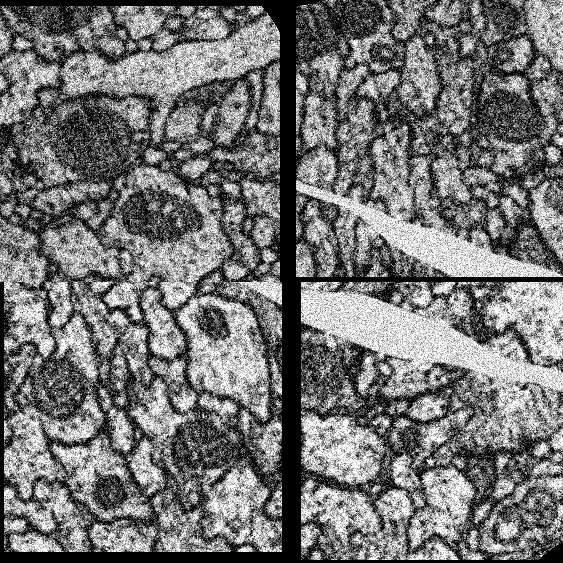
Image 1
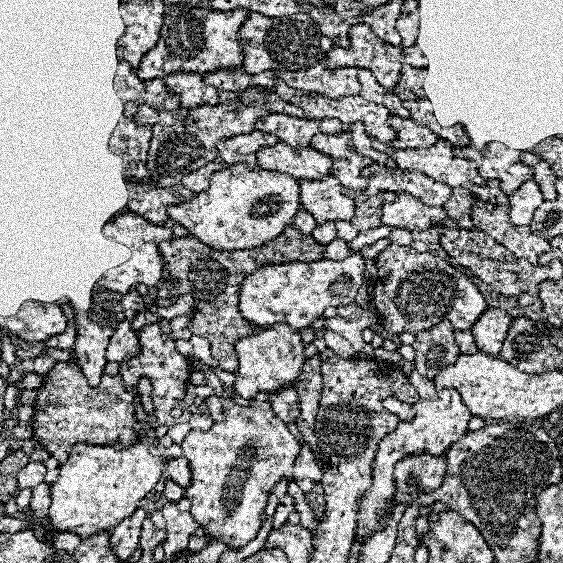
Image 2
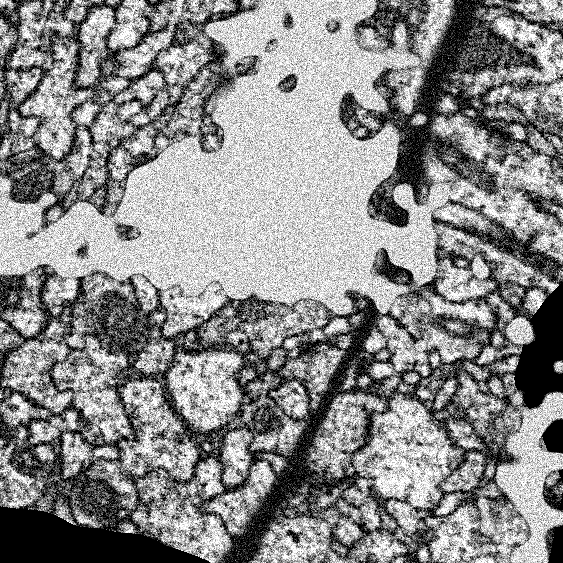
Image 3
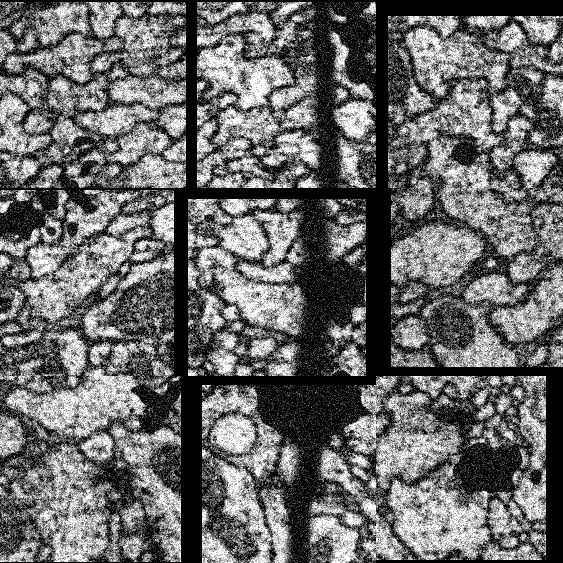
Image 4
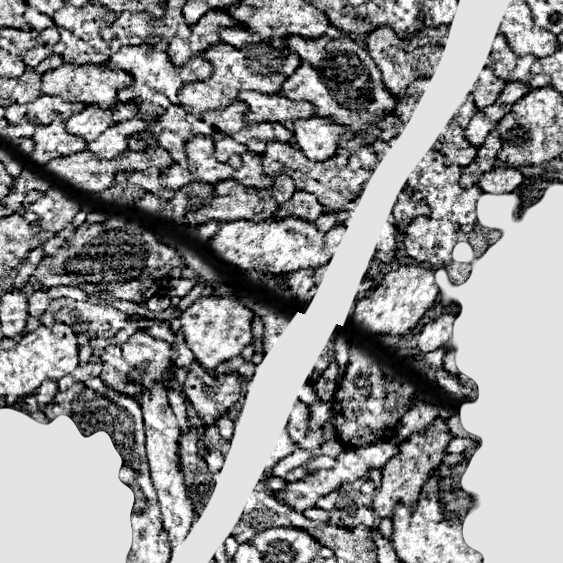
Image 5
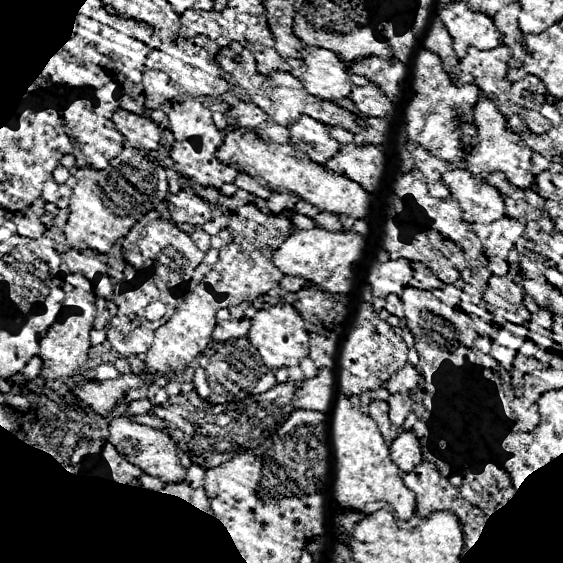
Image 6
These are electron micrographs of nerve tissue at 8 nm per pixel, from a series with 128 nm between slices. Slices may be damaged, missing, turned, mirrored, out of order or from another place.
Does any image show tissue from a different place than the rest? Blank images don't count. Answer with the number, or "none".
none

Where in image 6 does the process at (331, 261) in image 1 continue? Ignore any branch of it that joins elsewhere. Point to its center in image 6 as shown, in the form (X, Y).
(498, 150)

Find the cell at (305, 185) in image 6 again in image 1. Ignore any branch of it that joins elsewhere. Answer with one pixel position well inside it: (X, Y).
(228, 348)

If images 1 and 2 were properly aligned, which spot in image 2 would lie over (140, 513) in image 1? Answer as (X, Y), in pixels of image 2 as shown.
(160, 54)

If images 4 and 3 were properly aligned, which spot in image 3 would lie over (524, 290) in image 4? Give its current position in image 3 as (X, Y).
(239, 484)

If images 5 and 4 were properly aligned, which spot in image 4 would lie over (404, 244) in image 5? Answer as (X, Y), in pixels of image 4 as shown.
(441, 210)

